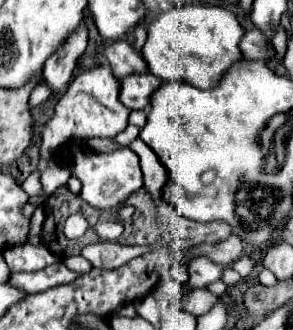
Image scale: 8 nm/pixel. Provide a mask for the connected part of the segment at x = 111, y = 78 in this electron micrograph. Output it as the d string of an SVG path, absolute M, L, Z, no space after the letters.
M101 65L77 75L71 81L67 93L59 99L53 119L41 131L41 145L39 145L41 159L39 159L37 171L43 173L49 165L47 153L57 151L57 147L61 143L65 145L69 139L73 139L73 135L85 135L85 139L115 137L127 127L127 115L129 115L129 109L119 101L119 83L117 83L117 77L111 73L109 65Z

